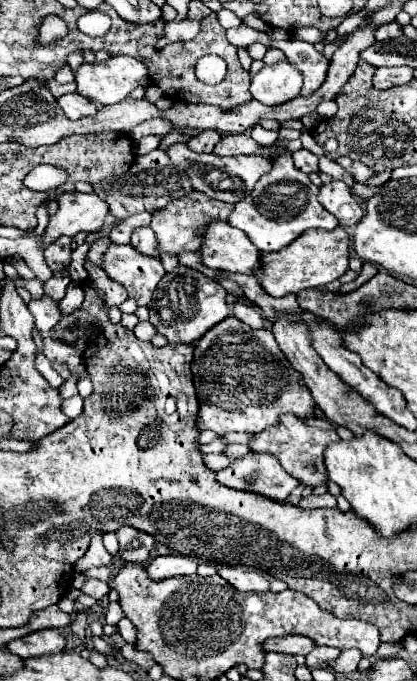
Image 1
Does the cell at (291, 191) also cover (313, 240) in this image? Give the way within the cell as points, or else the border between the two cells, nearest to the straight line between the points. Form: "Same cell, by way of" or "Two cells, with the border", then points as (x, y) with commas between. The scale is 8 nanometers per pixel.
Two cells, with the border (275, 252), (290, 246), (290, 243), (301, 238), (306, 231), (317, 228), (331, 231), (338, 227), (339, 224)

